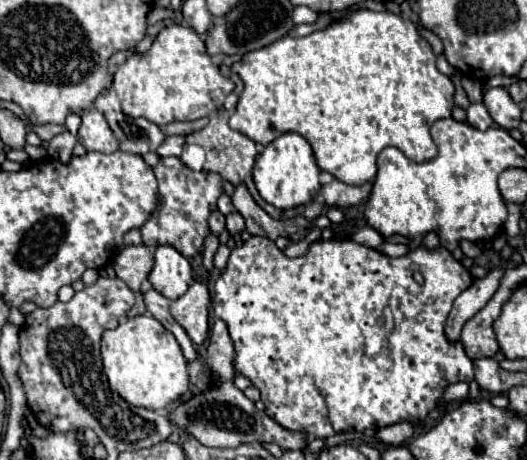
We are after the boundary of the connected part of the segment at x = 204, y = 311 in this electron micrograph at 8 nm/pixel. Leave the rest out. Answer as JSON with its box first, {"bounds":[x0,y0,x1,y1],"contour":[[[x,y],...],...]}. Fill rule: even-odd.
{"bounds":[170,282,210,344],"contour":[[[202,282],[192,284],[184,296],[170,302],[170,314],[188,332],[194,344],[202,344],[208,336],[208,304],[210,294]]]}

